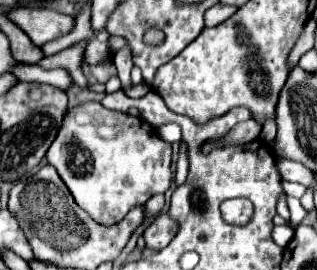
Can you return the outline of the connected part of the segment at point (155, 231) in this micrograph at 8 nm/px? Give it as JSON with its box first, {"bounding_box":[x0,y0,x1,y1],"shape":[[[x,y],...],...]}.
{"bounding_box":[144,214,176,250],"shape":[[[160,214],[146,230],[144,230],[144,240],[146,240],[146,248],[150,250],[162,250],[172,236],[176,234],[176,222],[170,220],[168,214]]]}

